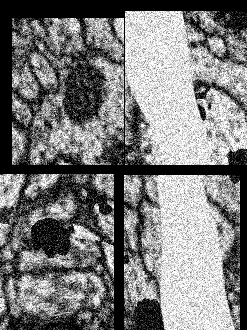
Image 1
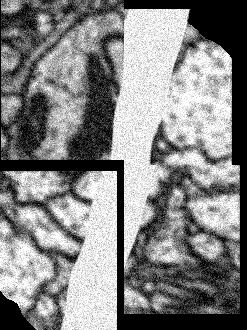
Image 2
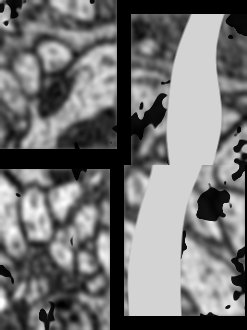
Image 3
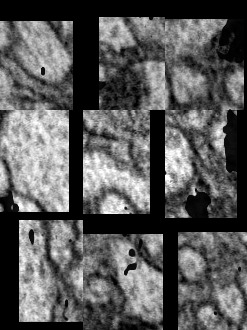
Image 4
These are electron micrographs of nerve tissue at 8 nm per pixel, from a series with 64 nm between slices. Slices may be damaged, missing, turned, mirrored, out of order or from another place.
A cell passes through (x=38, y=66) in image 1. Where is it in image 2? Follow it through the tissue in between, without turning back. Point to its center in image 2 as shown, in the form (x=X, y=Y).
(x=9, y=108)

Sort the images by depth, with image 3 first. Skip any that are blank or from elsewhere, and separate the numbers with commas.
3, 2, 4, 1

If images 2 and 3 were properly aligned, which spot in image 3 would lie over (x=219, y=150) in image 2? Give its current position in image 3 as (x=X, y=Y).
(x=225, y=174)

